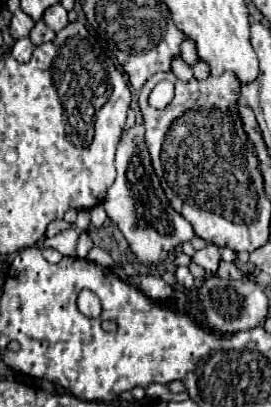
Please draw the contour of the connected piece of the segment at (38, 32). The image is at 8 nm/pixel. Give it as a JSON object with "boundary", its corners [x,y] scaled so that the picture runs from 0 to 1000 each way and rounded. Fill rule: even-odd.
{"boundary":[[[137,52],[129,66],[114,71],[114,86],[107,96],[129,106],[129,111],[159,111],[159,106],[181,106],[203,96],[203,81],[159,57],[159,52]]]}

